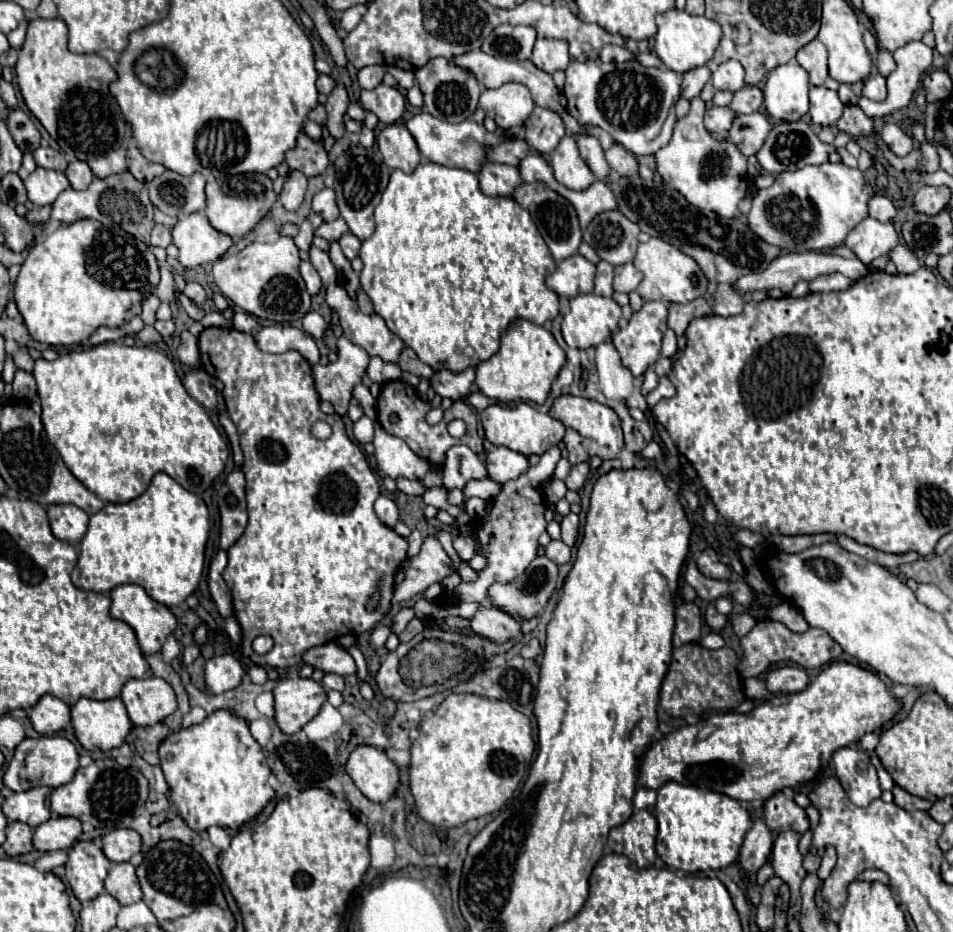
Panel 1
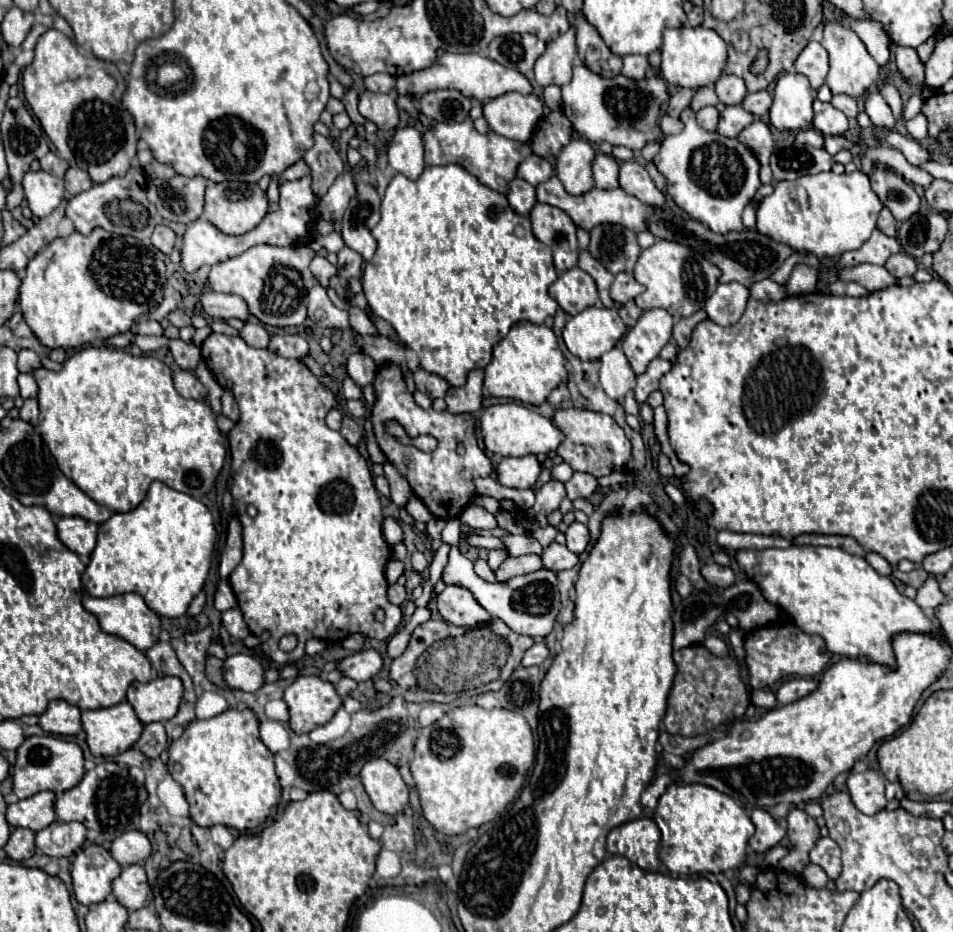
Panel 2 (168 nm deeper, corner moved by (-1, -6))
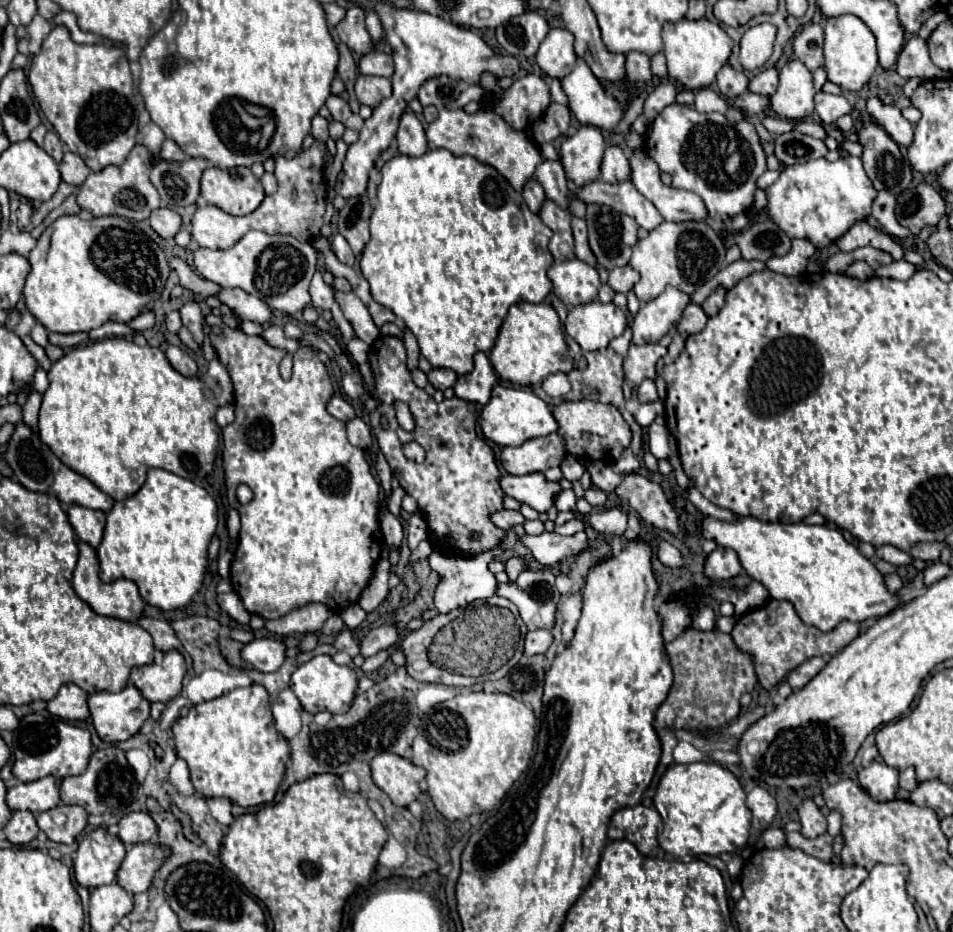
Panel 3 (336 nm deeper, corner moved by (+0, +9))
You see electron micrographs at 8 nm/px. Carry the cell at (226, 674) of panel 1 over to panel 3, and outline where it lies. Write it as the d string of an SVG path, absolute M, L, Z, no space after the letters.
M256 638L242 646L240 656L258 672L274 672L284 662L284 644L270 638Z

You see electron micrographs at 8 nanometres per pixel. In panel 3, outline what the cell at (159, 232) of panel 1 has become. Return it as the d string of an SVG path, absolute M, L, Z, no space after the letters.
M158 208L158 212L152 212L150 226L162 236L162 238L174 238L174 234L180 228L180 216L170 208Z

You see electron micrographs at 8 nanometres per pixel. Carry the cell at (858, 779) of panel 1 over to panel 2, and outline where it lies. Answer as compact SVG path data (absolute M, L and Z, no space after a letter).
M873 769L847 777L849 795L855 807L865 815L875 815L877 811L887 807L885 785L887 785L887 779Z

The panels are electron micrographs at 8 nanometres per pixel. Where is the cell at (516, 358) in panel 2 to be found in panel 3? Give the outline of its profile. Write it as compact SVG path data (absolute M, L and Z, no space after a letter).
M544 302L514 304L508 310L504 324L500 328L500 334L494 342L494 348L490 352L490 362L502 380L512 382L516 386L540 384L548 374L570 372L572 358L566 354L566 342L564 342L564 334L562 334L556 310Z

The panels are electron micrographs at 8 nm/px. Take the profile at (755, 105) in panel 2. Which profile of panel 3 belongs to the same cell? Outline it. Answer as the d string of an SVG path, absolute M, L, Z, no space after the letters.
M768 68L768 70L762 70L756 78L750 80L748 90L754 92L754 94L772 96L776 92L776 86L778 86L778 72L776 72L776 68Z

